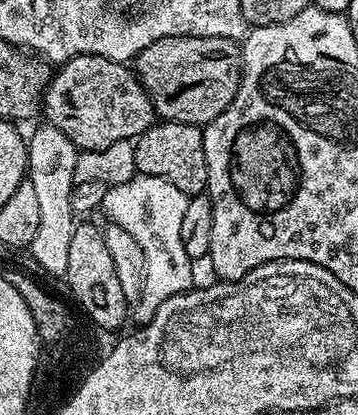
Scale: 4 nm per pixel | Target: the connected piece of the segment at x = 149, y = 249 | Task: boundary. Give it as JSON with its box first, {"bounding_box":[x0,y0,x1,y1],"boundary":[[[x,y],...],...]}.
{"bounding_box":[101,173,192,325],"boundary":[[[141,173],[124,184],[109,187],[106,191],[101,206],[103,213],[106,212],[115,225],[126,228],[134,235],[146,256],[142,296],[130,310],[133,325],[148,323],[171,296],[191,289],[192,259],[186,255],[181,236],[183,213],[186,212],[188,199],[186,194],[178,191],[169,181]]]}

